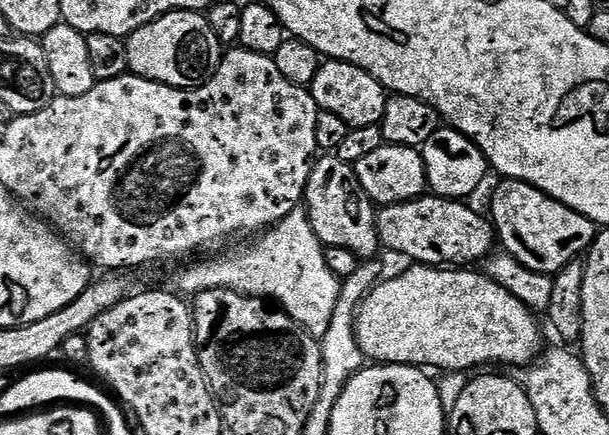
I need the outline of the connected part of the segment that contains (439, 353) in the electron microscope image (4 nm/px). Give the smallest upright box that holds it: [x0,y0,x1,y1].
[354,266,544,374]

